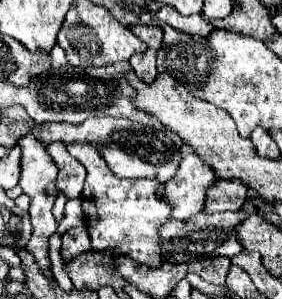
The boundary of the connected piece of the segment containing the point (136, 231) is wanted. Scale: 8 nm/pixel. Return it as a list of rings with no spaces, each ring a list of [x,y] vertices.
[[[68,144],[70,156],[80,160],[88,172],[84,190],[82,190],[82,210],[86,218],[86,230],[92,240],[94,252],[112,252],[112,254],[128,254],[140,264],[158,268],[164,258],[160,256],[160,238],[158,230],[170,218],[172,208],[162,202],[156,190],[162,186],[160,182],[148,178],[126,180],[112,174],[112,170],[104,164],[98,150],[90,144]]]

